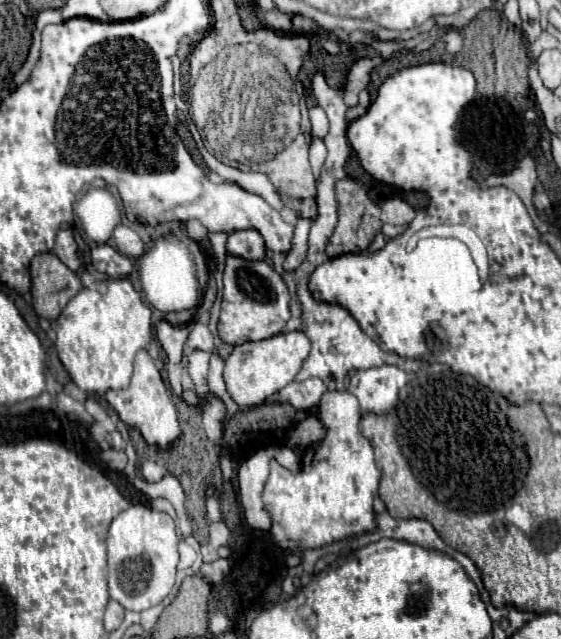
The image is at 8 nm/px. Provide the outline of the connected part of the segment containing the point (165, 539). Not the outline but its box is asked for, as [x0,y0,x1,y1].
[107,505,179,611]

